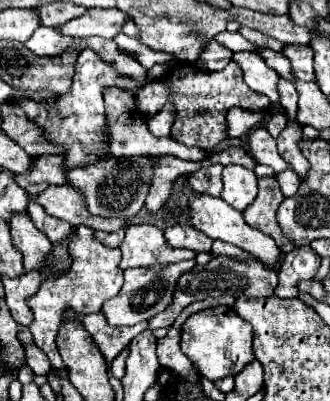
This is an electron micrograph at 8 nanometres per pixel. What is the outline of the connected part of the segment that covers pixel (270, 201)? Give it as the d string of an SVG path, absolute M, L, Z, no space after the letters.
M274 176L272 178L260 178L258 180L258 196L242 214L244 214L244 220L252 228L262 230L264 234L272 236L282 252L290 252L290 250L294 250L294 244L282 236L280 226L278 226L276 216L274 216L276 208L280 206L282 200L284 200L284 194L280 192L276 178Z

